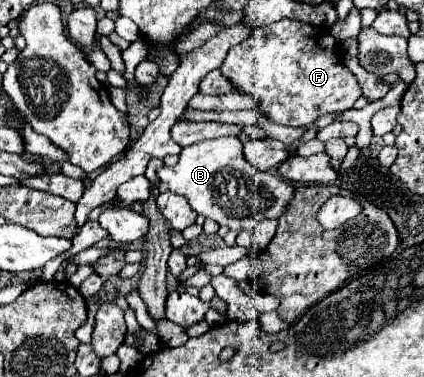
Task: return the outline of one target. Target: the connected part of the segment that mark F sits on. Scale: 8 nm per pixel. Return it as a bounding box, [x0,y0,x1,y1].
[221,20,361,126]

